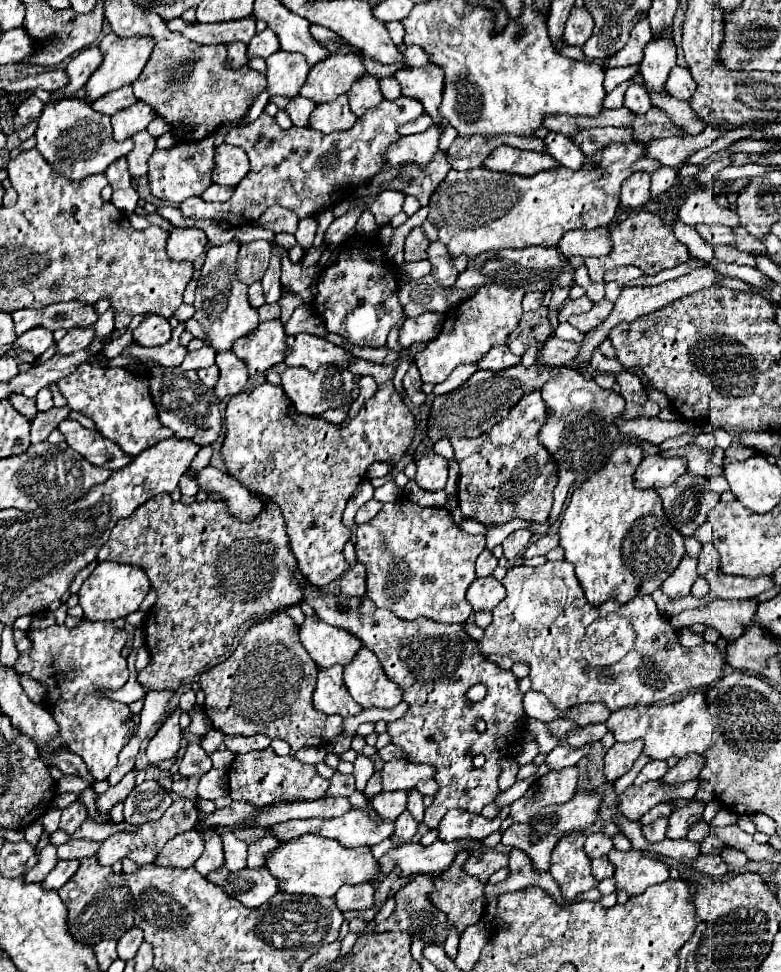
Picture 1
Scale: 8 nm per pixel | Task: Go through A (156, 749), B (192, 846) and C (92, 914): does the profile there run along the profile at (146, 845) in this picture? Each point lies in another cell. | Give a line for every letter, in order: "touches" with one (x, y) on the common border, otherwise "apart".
A: apart
B: touches (169, 839)
C: touches (100, 862)

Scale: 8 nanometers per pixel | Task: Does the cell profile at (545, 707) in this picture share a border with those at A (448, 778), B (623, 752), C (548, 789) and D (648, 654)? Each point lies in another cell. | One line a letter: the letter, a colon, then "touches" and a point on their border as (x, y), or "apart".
A: touches (523, 707)
B: apart
C: apart
D: touches (548, 699)

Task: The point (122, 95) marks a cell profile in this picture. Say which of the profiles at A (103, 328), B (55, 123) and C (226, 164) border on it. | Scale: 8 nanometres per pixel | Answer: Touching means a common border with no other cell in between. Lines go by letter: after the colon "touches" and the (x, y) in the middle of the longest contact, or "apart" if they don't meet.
A: apart
B: touches (97, 111)
C: apart

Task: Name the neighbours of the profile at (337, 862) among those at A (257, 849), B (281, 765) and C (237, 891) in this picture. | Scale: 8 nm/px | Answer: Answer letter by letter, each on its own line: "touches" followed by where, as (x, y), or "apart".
A: touches (269, 851)
B: apart
C: touches (273, 876)

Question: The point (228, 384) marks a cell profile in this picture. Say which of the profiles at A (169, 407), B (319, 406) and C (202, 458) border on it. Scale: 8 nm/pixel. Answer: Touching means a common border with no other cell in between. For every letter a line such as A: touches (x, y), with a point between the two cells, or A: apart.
A: touches (216, 394)
B: apart
C: apart

